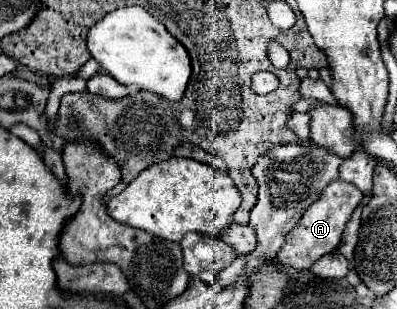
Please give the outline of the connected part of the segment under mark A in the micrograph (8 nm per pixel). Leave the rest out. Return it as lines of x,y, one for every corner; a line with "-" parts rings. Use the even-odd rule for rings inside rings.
341,179
329,183
325,193
321,193
321,197
313,205
309,205
309,209
305,209
297,225
287,233
285,243
277,253
277,261
285,267
303,271
303,269
309,269
325,253
333,253
339,247
341,233
347,221
351,219
351,213
355,211
355,207
361,203
361,199
363,199
363,193
355,185

